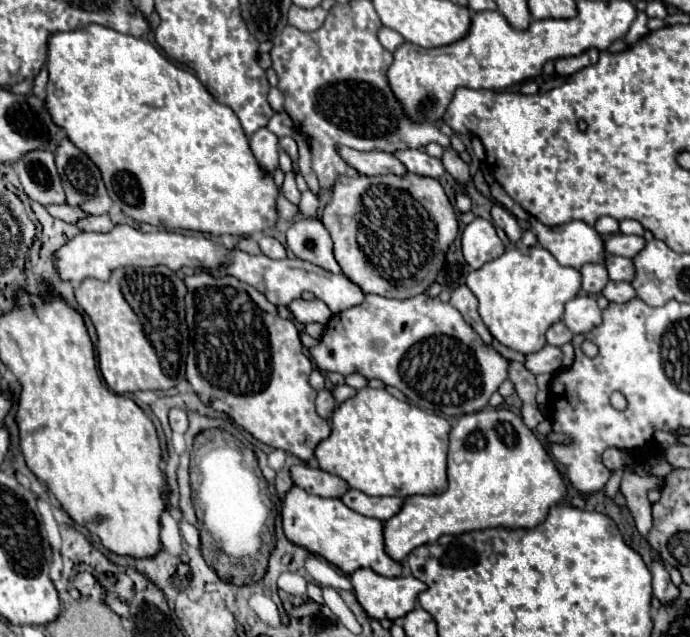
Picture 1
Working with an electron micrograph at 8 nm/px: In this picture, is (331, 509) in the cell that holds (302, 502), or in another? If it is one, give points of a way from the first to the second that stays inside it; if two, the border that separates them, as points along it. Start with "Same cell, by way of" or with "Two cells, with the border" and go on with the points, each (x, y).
Same cell, by way of (317, 503)

